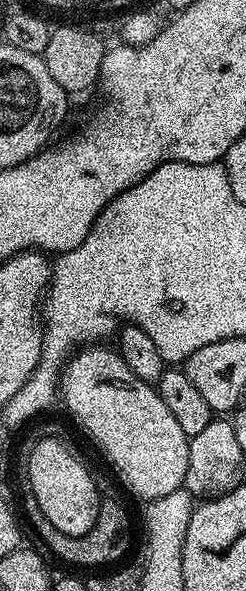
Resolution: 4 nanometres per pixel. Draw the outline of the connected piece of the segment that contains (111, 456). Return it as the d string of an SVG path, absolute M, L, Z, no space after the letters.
M81 346L61 369L59 396L73 420L101 447L121 484L141 502L158 500L179 490L187 474L189 437L167 410L156 387L131 374L120 352L112 347Z

